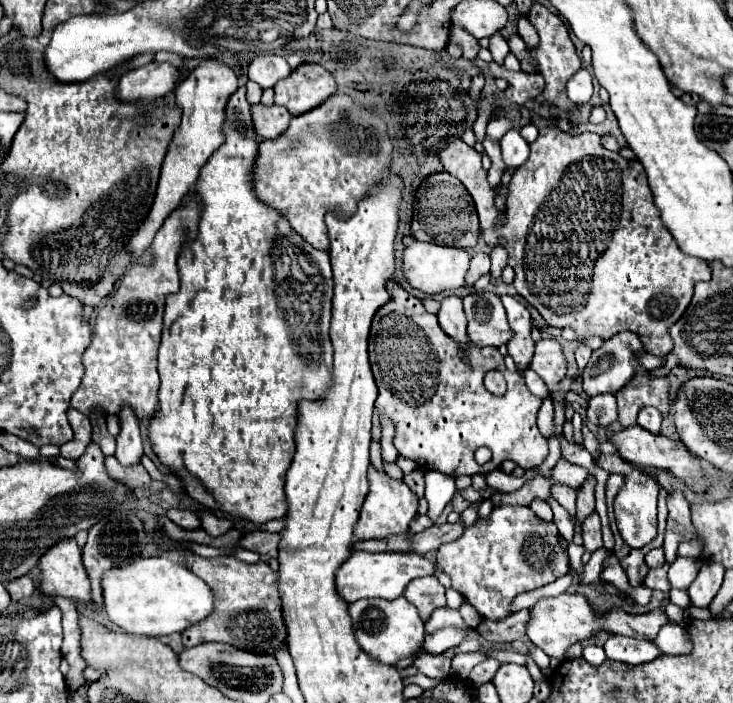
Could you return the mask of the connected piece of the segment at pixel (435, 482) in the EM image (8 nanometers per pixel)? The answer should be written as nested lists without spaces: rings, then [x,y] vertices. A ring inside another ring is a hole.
[[[426,471],[424,485],[426,485],[424,497],[428,501],[428,517],[436,521],[436,517],[444,511],[444,507],[450,503],[450,499],[456,493],[454,479],[438,471]]]

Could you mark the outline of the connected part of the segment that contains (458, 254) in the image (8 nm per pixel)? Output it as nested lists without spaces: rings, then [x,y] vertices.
[[[416,241],[414,245],[404,249],[404,275],[412,287],[420,289],[426,295],[440,293],[444,289],[462,287],[468,267],[470,267],[470,251],[462,247],[446,247],[446,245]]]

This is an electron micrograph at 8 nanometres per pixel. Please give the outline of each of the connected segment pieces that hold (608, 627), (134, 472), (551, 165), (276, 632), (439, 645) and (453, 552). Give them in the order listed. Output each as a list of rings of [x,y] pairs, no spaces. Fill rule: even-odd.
[[[562,593],[558,597],[540,599],[532,607],[530,613],[532,613],[532,617],[528,621],[528,631],[526,631],[530,641],[536,643],[546,655],[558,657],[558,659],[564,659],[564,653],[572,643],[588,641],[600,631],[618,633],[618,635],[626,635],[626,637],[634,637],[634,639],[654,639],[658,629],[664,623],[668,623],[664,609],[654,609],[650,613],[644,613],[644,617],[642,615],[630,615],[622,609],[610,609],[606,613],[598,613],[592,607],[592,603],[580,593]]]
[[[106,457],[106,471],[116,479],[116,481],[122,481],[124,485],[132,487],[132,489],[146,489],[150,485],[150,475],[148,471],[144,469],[142,463],[138,465],[132,465],[132,467],[122,467],[116,457]]]
[[[540,129],[538,139],[530,143],[528,161],[512,175],[504,211],[504,229],[494,231],[492,225],[498,215],[494,197],[498,187],[490,189],[480,153],[464,141],[454,139],[440,153],[440,159],[444,169],[462,181],[472,195],[486,245],[492,247],[500,245],[500,239],[504,241],[502,245],[510,255],[508,265],[516,273],[512,285],[518,295],[536,307],[550,327],[570,327],[582,337],[598,335],[600,339],[610,339],[620,331],[634,331],[652,355],[666,355],[672,351],[668,327],[686,311],[694,285],[698,281],[710,281],[712,271],[706,261],[684,255],[668,229],[662,225],[660,211],[654,205],[640,161],[624,159],[618,153],[604,149],[600,135],[596,133],[566,135],[556,129]]]
[[[188,557],[186,567],[190,567],[202,581],[206,581],[214,591],[214,611],[196,627],[182,633],[184,647],[196,647],[200,643],[218,641],[238,647],[242,651],[266,651],[276,655],[276,651],[286,649],[286,625],[282,621],[280,599],[278,599],[278,573],[268,567],[268,563],[244,563],[236,557]]]
[[[444,627],[440,631],[434,631],[432,635],[426,635],[426,639],[424,639],[426,647],[422,651],[438,655],[448,647],[460,645],[470,635],[470,631],[472,631],[470,627]]]
[[[502,505],[494,507],[486,519],[478,519],[458,539],[440,545],[436,563],[482,619],[502,621],[512,613],[510,607],[516,595],[552,583],[570,571],[568,553],[558,537],[556,523],[536,517],[530,507]],[[538,537],[542,543],[528,545],[536,543]]]

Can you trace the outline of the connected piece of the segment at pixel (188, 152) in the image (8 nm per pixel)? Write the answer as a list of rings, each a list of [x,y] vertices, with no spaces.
[[[204,59],[186,81],[182,81],[174,91],[174,103],[182,109],[182,123],[174,133],[174,139],[170,143],[168,155],[162,163],[160,181],[156,189],[156,199],[150,209],[150,217],[138,227],[138,231],[130,237],[130,251],[132,251],[132,263],[142,257],[142,253],[150,247],[156,231],[162,227],[164,219],[182,203],[182,197],[190,191],[190,187],[196,183],[200,169],[204,167],[206,159],[224,143],[222,135],[222,121],[224,121],[224,107],[230,97],[238,89],[238,75],[232,67],[228,67],[222,59]]]

